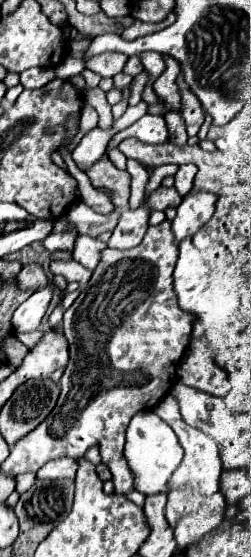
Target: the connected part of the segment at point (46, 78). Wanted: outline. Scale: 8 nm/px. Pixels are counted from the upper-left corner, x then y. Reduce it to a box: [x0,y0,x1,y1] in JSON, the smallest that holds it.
[20,67,56,89]

